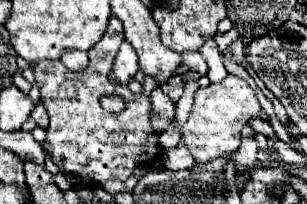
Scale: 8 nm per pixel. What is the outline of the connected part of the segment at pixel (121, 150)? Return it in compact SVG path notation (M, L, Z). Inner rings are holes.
M112 16L102 40L88 50L90 62L84 70L72 72L60 60L42 60L34 64L42 104L50 116L42 148L52 152L52 160L60 170L82 178L86 184L104 184L108 180L126 182L136 166L148 166L162 156L162 144L158 140L160 132L150 124L150 116L154 114L150 98L146 94L134 94L128 86L118 86L108 80L108 72L112 72L116 52L124 40L122 34L120 20ZM104 94L120 94L128 108L120 114L106 112L100 106Z

